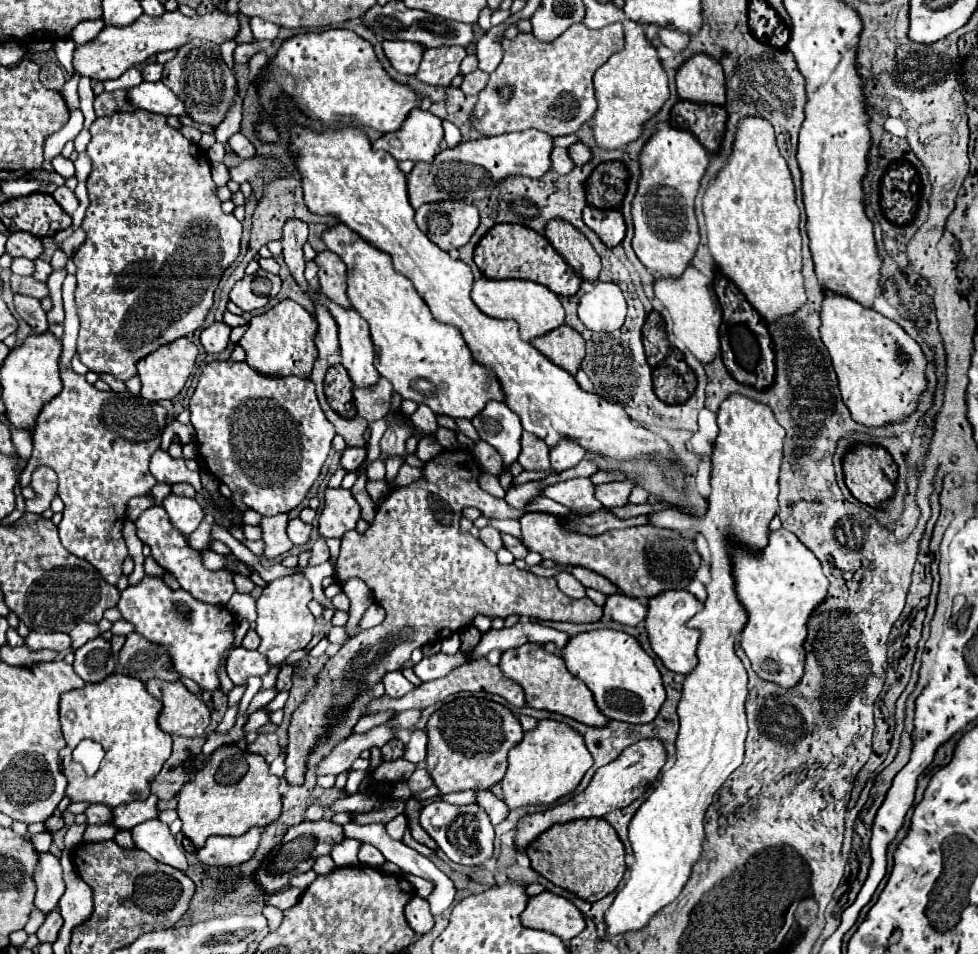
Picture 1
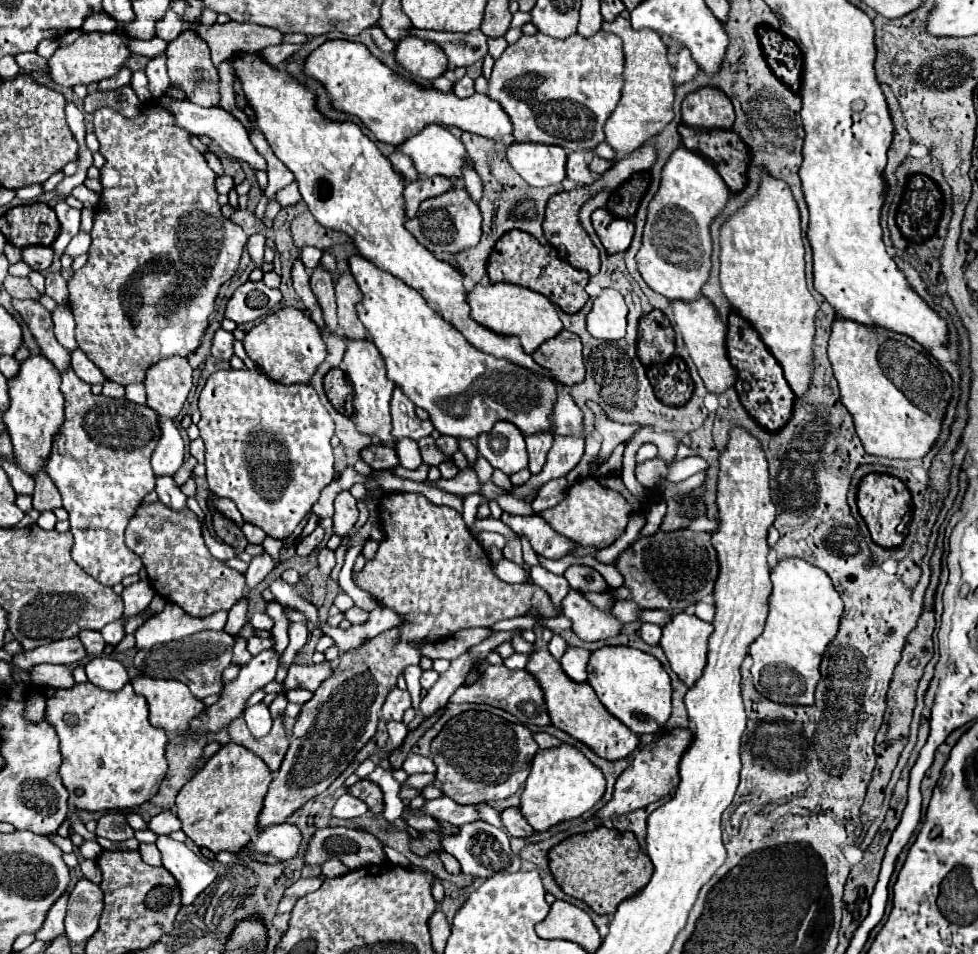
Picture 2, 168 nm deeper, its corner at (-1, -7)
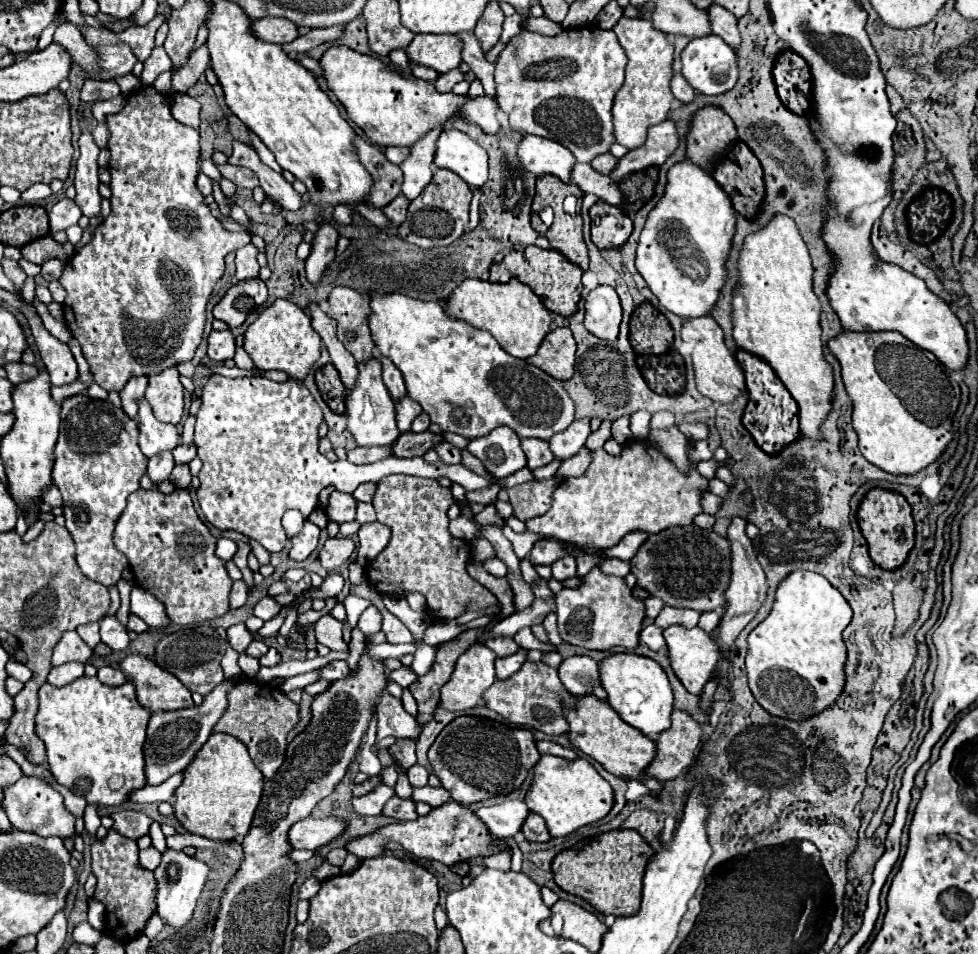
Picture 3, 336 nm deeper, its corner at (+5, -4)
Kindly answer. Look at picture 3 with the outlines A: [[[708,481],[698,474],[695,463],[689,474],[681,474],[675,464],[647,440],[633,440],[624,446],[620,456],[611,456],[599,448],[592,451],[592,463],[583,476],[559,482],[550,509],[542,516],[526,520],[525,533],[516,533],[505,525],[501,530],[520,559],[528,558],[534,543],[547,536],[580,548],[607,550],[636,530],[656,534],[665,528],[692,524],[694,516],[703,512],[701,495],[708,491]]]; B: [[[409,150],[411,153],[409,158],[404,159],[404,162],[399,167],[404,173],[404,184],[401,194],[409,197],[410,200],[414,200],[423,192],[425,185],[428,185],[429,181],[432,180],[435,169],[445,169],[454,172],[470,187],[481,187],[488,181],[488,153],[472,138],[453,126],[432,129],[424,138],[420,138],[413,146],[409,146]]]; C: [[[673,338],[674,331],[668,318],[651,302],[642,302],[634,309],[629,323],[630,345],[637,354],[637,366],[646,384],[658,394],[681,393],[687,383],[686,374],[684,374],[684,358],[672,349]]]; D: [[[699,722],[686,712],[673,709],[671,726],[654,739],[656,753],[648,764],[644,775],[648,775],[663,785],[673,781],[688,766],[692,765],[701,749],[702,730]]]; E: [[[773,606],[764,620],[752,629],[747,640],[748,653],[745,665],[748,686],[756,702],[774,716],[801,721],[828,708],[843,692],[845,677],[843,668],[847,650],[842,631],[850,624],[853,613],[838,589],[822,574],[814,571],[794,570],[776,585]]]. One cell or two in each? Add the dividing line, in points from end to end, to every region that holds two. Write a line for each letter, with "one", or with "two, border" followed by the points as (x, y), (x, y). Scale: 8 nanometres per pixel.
A: one
B: two, border (443, 128), (436, 136), (435, 150), (432, 153), (432, 165), (435, 168)
C: two, border (671, 348), (658, 354), (637, 355)
D: one
E: one

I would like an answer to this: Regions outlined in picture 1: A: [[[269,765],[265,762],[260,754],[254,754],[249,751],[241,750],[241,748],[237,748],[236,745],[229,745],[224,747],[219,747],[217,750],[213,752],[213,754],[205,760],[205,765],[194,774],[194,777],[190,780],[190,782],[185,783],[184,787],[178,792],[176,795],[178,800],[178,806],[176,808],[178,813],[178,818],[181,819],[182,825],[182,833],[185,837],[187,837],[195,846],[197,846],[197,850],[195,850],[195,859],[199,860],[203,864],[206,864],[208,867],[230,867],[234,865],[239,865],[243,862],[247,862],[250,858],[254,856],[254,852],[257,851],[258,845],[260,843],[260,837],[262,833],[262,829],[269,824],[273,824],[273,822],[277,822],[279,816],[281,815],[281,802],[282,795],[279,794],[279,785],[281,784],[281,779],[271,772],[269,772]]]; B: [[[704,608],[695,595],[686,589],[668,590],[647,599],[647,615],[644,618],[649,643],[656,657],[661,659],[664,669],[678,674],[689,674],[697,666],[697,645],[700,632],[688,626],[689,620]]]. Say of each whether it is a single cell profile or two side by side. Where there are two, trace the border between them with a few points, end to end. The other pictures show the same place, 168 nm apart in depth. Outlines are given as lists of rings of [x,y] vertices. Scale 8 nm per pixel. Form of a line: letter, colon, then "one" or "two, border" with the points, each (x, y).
A: two, border (261, 829), (252, 827), (238, 836), (214, 834), (202, 846), (197, 848)
B: one

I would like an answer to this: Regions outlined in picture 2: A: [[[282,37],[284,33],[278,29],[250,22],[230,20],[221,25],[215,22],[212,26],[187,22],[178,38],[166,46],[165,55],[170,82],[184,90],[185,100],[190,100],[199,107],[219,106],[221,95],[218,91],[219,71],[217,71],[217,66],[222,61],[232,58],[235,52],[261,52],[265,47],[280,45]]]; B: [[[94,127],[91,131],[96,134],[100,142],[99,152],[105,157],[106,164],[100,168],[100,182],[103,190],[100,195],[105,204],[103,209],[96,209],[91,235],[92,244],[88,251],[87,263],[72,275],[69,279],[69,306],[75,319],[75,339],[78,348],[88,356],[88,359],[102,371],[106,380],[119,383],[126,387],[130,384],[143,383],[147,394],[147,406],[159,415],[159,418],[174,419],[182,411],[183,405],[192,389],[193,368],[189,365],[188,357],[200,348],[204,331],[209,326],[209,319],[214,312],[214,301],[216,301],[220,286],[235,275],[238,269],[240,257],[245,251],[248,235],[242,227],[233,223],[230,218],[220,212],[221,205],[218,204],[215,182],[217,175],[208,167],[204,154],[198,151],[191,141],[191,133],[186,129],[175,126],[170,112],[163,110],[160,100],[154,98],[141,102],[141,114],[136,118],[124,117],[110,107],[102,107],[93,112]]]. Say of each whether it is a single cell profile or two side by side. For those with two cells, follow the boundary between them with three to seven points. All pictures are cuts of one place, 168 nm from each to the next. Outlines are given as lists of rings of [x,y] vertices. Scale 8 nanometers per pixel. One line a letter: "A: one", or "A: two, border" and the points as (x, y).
A: two, border (196, 23), (196, 31), (207, 45), (210, 60), (216, 66)
B: two, border (186, 358), (175, 355), (159, 360), (145, 372), (143, 382)

